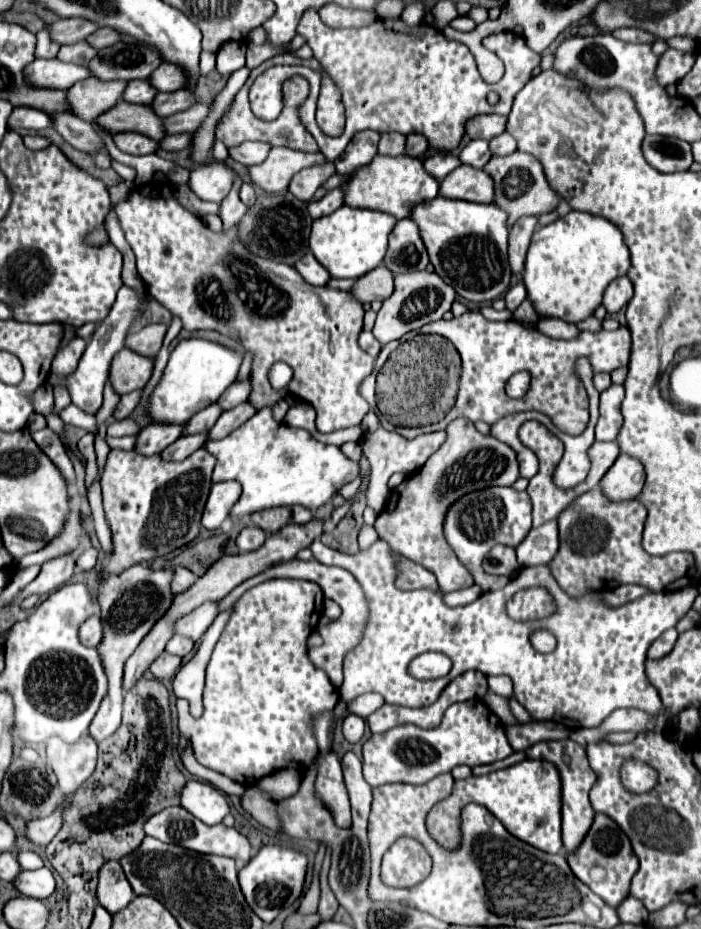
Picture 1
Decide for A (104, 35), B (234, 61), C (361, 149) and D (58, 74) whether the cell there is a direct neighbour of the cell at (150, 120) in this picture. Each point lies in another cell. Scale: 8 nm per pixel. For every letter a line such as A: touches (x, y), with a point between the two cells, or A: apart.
A: apart
B: apart
C: apart
D: apart

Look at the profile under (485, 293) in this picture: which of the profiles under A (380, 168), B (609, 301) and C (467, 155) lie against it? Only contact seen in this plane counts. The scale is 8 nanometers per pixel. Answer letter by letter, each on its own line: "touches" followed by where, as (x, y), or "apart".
A: touches (422, 202)
B: apart
C: apart

